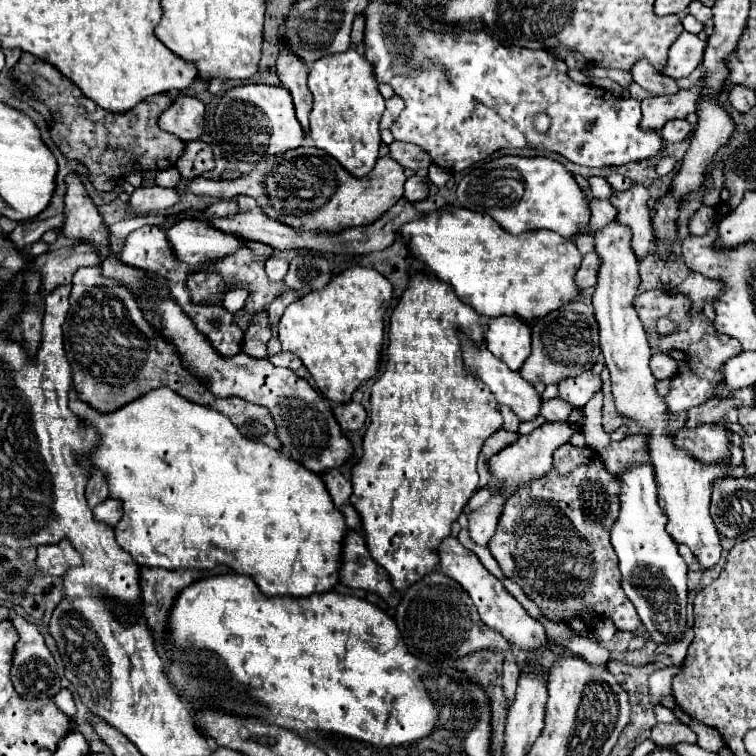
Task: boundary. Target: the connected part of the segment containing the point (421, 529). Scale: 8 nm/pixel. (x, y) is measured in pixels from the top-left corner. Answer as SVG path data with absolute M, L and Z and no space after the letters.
M414 274L410 280L410 286L406 288L406 292L400 298L400 304L394 308L392 312L392 320L390 320L390 344L388 344L388 366L386 372L374 382L372 386L372 396L370 396L370 426L364 434L364 444L362 444L362 458L352 466L352 486L354 492L350 496L352 506L356 508L356 512L360 514L362 520L362 530L366 534L366 546L370 556L382 564L382 568L388 572L390 582L396 590L404 590L416 582L420 582L428 572L436 570L440 564L440 556L438 556L438 548L440 542L450 536L450 526L454 520L458 520L458 516L462 514L468 498L472 496L472 492L478 488L478 472L476 472L476 460L480 454L480 448L484 444L484 440L502 428L502 416L498 412L498 402L492 396L492 392L480 382L476 380L466 368L464 368L464 360L462 360L462 352L460 352L460 340L456 336L456 330L462 328L476 344L480 344L485 339L485 329L480 326L476 312L472 312L472 308L468 308L464 302L458 300L458 296L452 292L452 288L448 288L448 284L444 284L438 278L430 278L426 274Z

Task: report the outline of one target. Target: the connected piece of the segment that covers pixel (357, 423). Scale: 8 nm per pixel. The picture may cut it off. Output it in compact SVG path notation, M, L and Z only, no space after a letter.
M356 402L338 404L334 408L334 416L342 426L342 430L358 430L366 422L366 410L362 404L356 404Z

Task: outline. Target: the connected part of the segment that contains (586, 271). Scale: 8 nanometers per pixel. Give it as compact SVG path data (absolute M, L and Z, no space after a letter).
M592 252L592 254L586 254L584 260L582 260L582 266L580 270L576 272L576 286L580 290L586 290L590 286L596 284L596 268L598 268L598 256Z

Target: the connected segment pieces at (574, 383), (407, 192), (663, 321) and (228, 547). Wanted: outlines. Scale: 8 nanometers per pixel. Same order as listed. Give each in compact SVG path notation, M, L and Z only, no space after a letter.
M584 372L580 376L562 380L558 384L558 396L570 402L574 408L582 408L592 398L592 394L600 388L600 384L602 384L600 376L594 376L592 372Z
M410 176L404 184L404 196L410 200L410 202L416 202L416 200L424 200L428 196L428 182L426 178L420 178L420 176Z
M660 318L660 320L656 320L656 334L658 336L668 336L668 334L672 334L672 332L676 332L678 330L678 326L676 326L676 322L672 322L670 318Z
M156 388L136 400L132 400L132 404L126 404L124 408L118 408L116 412L104 414L104 412L96 412L96 408L92 408L90 404L84 404L74 392L70 394L70 410L88 426L92 426L98 432L98 444L90 450L90 454L80 454L76 456L78 464L92 472L102 472L104 480L108 484L110 490L110 498L122 500L124 504L124 516L118 522L116 530L116 542L134 558L134 562L138 566L160 566L160 568L168 568L168 570L178 570L178 568L196 568L196 570L208 570L214 568L216 564L228 564L232 566L238 574L248 574L254 576L260 592L264 592L266 596L310 596L310 594L320 594L326 590L332 590L334 584L338 584L338 566L340 566L340 548L342 548L342 540L346 534L346 524L344 524L344 516L340 516L340 510L336 512L336 506L332 504L332 498L322 482L322 478L314 472L308 472L304 466L296 464L290 458L280 456L276 450L260 444L260 442L252 442L248 438L244 438L238 428L218 410L212 410L210 406L198 406L194 402L184 400L182 396L178 396L176 392L170 392L170 388Z

